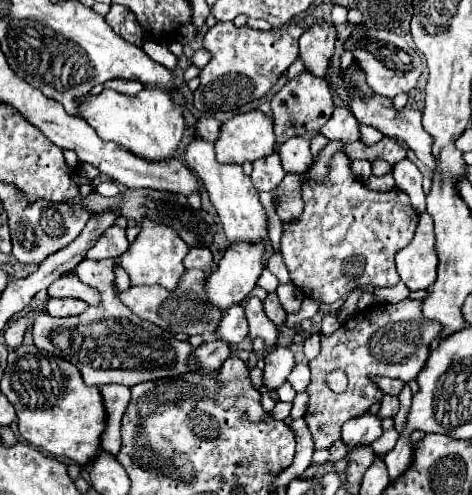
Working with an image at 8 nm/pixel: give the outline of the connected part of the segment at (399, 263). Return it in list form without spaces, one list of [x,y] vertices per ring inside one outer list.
[[[422,212],[414,242],[396,254],[396,268],[410,290],[428,290],[436,280],[436,264],[434,224],[430,214]]]

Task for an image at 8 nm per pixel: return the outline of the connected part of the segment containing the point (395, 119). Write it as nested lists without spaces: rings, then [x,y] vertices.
[[[328,70],[328,74],[332,74],[330,80],[332,80],[334,90],[338,92],[338,96],[340,96],[344,102],[348,102],[350,112],[356,116],[358,122],[364,122],[364,124],[374,126],[374,128],[380,130],[384,136],[400,138],[402,142],[408,144],[408,148],[410,148],[412,152],[416,152],[416,156],[418,156],[420,162],[424,162],[432,172],[436,170],[436,158],[434,158],[434,154],[432,154],[434,138],[432,138],[430,134],[426,134],[426,130],[422,128],[422,114],[420,114],[418,110],[410,110],[410,108],[396,110],[396,108],[392,106],[392,100],[390,100],[390,98],[384,98],[384,96],[372,96],[372,98],[362,98],[362,100],[360,100],[360,98],[352,98],[352,96],[348,94],[348,90],[346,90],[346,82],[344,82],[344,78],[342,78],[344,74],[334,74],[334,72],[330,72],[330,70]]]

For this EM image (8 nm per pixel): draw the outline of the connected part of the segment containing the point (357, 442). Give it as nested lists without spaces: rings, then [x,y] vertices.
[[[362,414],[358,418],[348,420],[342,426],[342,442],[348,448],[356,448],[356,446],[370,446],[374,440],[378,440],[382,436],[382,426],[380,426],[380,418],[374,414]]]

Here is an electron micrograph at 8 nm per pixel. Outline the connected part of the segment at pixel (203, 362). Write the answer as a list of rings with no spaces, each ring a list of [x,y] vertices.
[[[212,340],[212,342],[204,342],[202,346],[198,346],[192,354],[190,354],[190,368],[202,368],[202,370],[218,370],[226,358],[230,356],[230,346],[222,340]]]

